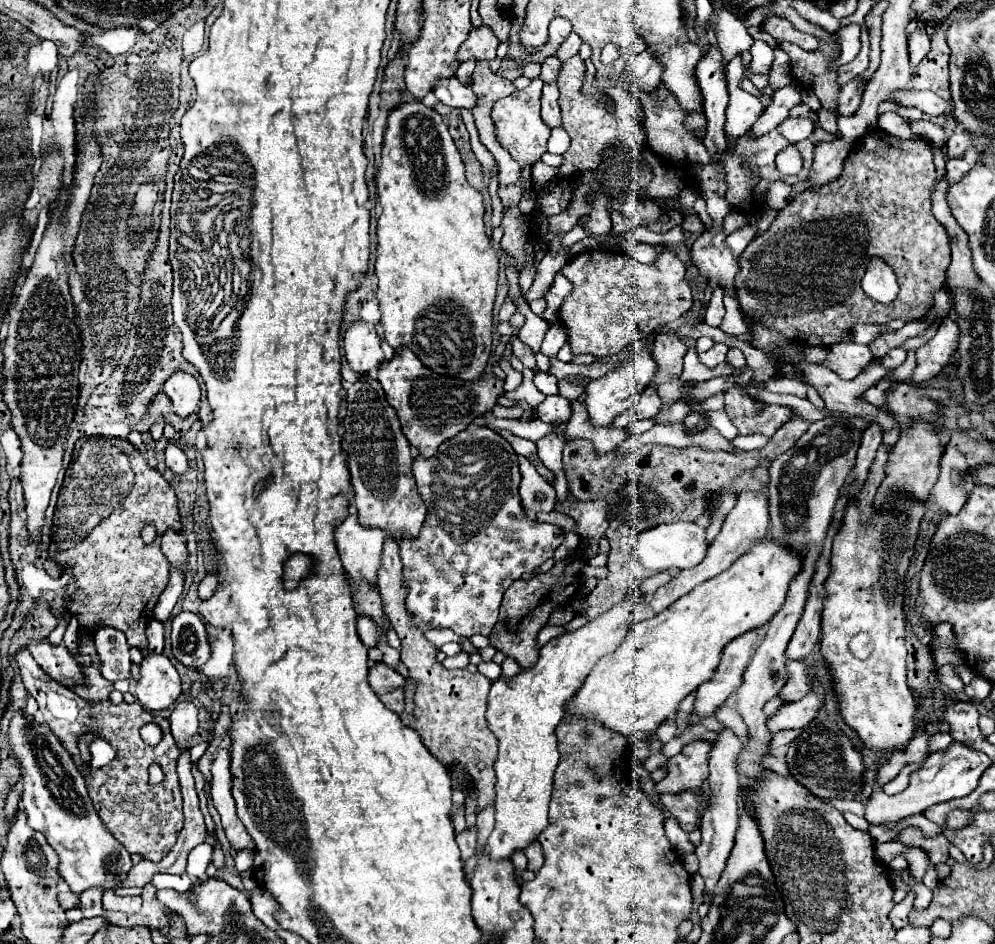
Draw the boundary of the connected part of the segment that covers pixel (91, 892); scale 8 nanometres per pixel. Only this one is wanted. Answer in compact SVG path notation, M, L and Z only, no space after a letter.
M92 887L92 889L82 891L78 895L80 897L80 911L84 913L84 917L98 917L104 913L102 895L104 895L102 887Z

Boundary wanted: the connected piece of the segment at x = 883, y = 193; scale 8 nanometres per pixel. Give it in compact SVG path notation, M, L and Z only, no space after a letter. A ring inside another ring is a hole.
M882 129L876 131L876 145L856 145L850 155L844 161L844 171L838 179L820 185L820 187L812 187L808 191L802 191L800 195L796 195L796 199L784 207L776 221L770 225L770 229L756 237L742 253L740 259L740 275L736 275L736 291L738 291L738 299L740 305L744 307L744 311L748 311L748 315L756 315L756 319L760 319L760 323L768 323L768 327L776 327L778 331L784 331L784 335L800 335L802 341L806 341L808 345L834 345L836 341L840 341L842 337L848 335L850 327L854 327L856 323L886 323L890 319L904 319L904 321L914 321L922 315L926 315L932 309L934 303L934 293L938 289L942 289L944 279L946 279L946 269L950 263L950 247L948 247L948 235L944 231L944 227L940 223L936 223L936 217L930 211L930 193L936 181L936 167L934 167L934 155L932 155L932 147L922 141L922 139L900 139L894 137ZM872 257L882 257L896 273L898 277L898 285L900 285L900 293L898 297L888 303L888 305L880 305L874 299L870 299L868 295L864 295L862 287L860 287L860 279L864 277L864 265L868 265L868 261Z

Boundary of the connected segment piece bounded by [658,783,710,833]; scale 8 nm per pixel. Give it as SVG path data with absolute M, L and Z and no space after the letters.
M708 783L702 787L696 787L692 791L680 791L680 793L662 793L658 795L660 803L678 819L680 827L684 831L694 831L702 819L702 813L708 809Z

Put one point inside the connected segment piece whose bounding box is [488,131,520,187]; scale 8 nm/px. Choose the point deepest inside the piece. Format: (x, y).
(509, 173)

